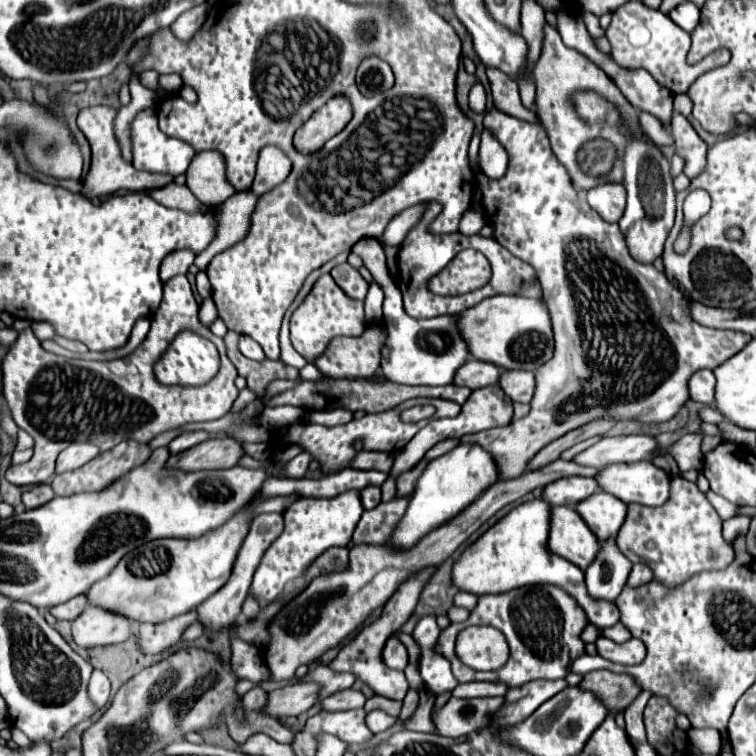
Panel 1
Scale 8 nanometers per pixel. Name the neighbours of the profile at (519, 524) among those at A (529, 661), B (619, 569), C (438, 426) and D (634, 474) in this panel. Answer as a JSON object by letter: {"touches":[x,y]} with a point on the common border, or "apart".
{"A":{"touches":[543,584]},"B":{"touches":[590,595]},"C":"apart","D":"apart"}

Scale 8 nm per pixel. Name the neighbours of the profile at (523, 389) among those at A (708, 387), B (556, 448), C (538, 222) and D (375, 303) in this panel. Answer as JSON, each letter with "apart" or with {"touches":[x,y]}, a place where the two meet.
{"A":"apart","B":"apart","C":{"touches":[535,386]},"D":"apart"}

